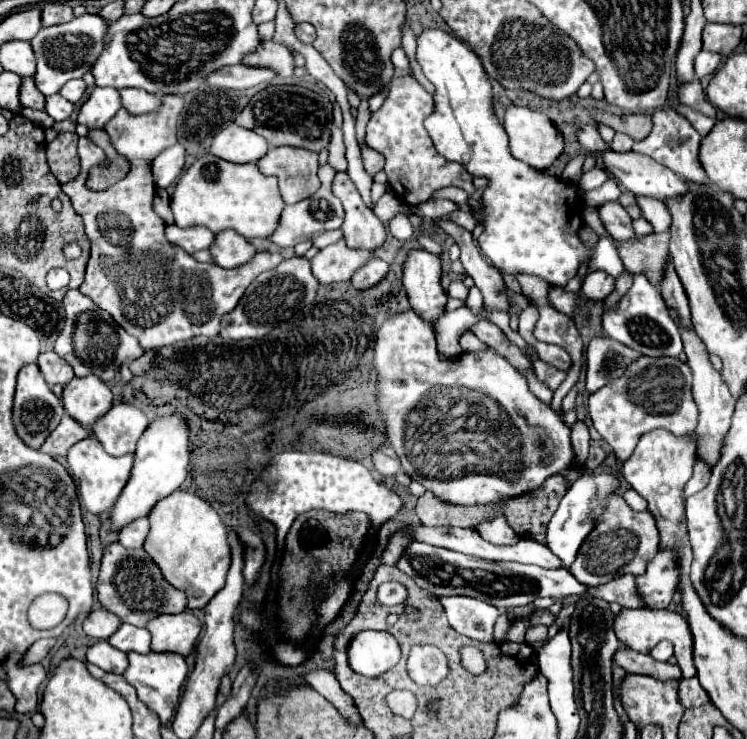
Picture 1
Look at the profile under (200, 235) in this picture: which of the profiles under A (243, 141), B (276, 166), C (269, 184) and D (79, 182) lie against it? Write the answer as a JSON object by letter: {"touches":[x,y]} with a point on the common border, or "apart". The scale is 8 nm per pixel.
{"A":"apart","B":"apart","C":{"touches":[194,225]},"D":{"touches":[174,243]}}

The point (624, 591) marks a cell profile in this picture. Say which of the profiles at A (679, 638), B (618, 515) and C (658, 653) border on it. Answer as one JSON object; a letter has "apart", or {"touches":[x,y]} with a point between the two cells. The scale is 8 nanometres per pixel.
{"A":{"touches":[633,608]},"B":{"touches":[613,579]},"C":"apart"}

